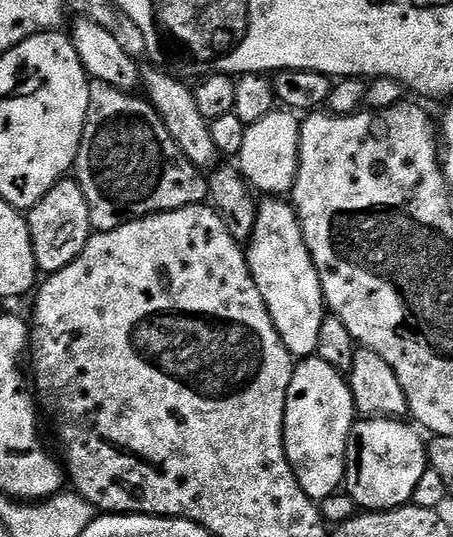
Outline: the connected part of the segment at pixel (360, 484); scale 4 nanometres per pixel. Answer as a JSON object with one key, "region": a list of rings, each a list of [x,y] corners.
{"region":[[[362,418],[348,434],[344,492],[359,509],[386,512],[411,503],[413,491],[428,467],[427,441],[413,423],[406,422],[402,418]]]}

